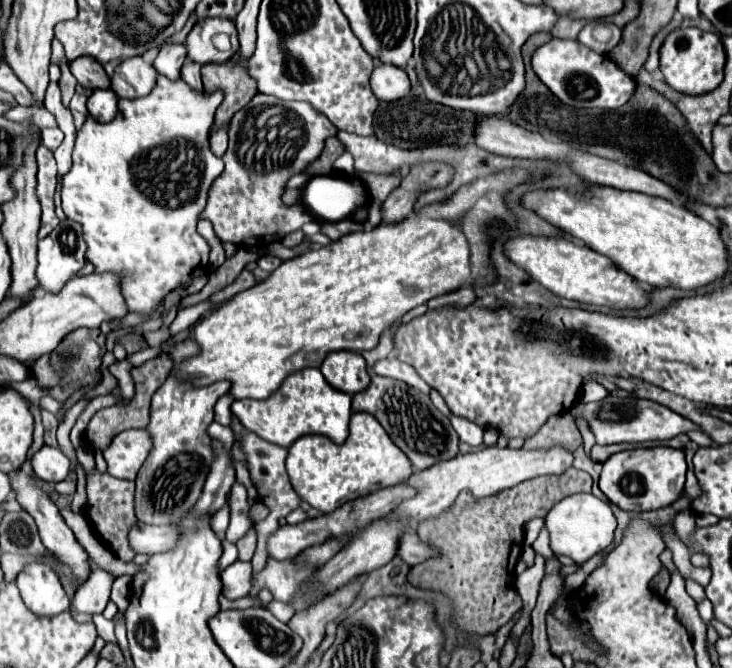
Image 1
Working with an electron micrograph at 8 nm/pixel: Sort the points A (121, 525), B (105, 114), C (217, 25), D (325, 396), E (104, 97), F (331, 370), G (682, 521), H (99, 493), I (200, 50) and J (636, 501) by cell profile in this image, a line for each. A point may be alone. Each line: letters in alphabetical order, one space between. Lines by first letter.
A H
B E
C I
D
F
G
J

